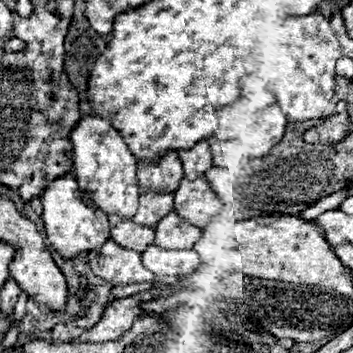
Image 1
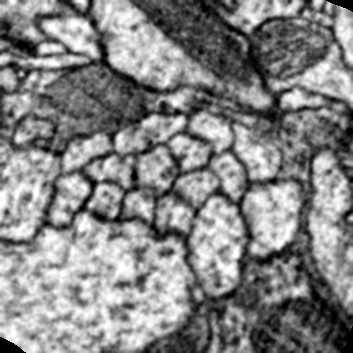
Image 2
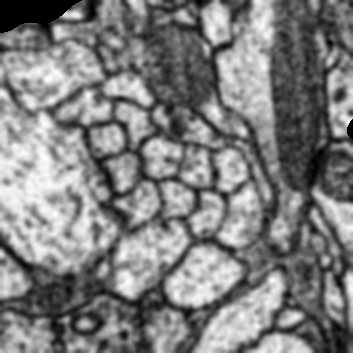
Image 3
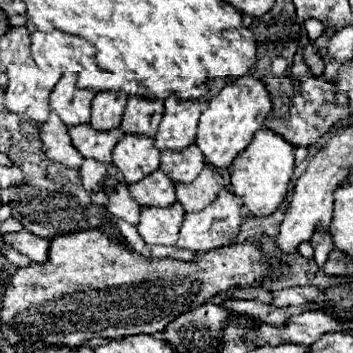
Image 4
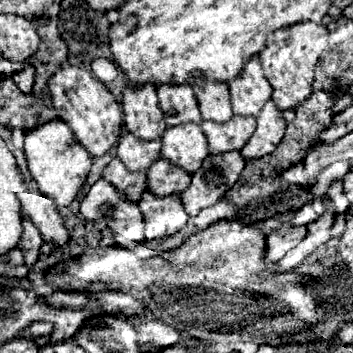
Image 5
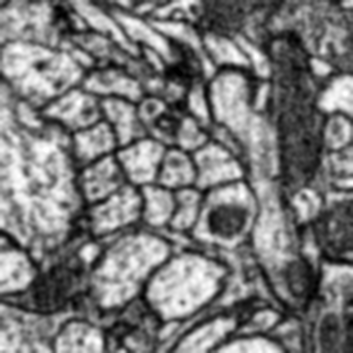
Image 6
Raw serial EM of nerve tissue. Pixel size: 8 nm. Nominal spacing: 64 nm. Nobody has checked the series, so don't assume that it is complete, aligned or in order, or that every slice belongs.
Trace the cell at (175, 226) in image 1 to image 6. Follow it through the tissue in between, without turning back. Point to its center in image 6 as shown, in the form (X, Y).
(179, 171)

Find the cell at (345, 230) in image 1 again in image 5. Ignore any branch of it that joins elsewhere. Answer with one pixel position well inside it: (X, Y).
(280, 242)

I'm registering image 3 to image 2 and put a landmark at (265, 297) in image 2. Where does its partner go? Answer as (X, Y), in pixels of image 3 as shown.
(147, 323)

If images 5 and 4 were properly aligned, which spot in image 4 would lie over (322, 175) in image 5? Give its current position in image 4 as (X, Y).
(0, 179)

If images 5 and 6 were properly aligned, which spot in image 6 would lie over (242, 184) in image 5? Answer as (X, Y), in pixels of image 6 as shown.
(172, 96)

